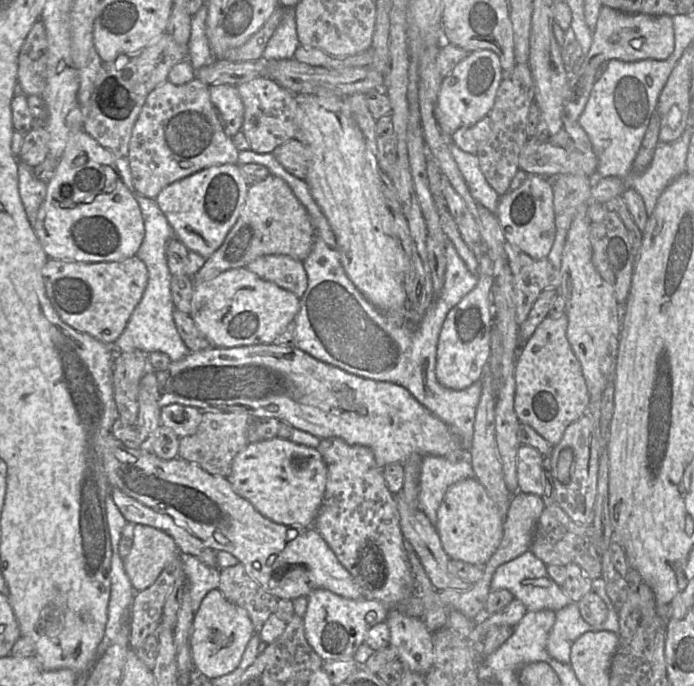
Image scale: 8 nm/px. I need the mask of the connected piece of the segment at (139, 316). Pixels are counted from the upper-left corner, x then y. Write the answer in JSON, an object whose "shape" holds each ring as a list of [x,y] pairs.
{"shape":[[[134,192],[134,195],[140,206],[145,226],[145,236],[136,256],[147,267],[148,284],[124,332],[115,341],[113,347],[116,352],[141,351],[147,355],[159,351],[167,354],[172,362],[179,361],[188,356],[190,350],[182,340],[173,318],[172,275],[168,267],[166,245],[171,238],[175,237],[174,231],[155,199],[137,192]]]}

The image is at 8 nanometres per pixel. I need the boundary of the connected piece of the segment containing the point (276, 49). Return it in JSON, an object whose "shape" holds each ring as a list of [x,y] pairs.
{"shape":[[[286,9],[280,24],[264,49],[262,59],[291,59],[299,45],[294,9]]]}

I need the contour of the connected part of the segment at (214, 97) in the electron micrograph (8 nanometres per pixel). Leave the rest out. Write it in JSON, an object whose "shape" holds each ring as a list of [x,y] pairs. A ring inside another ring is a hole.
{"shape":[[[231,84],[209,85],[210,98],[214,104],[229,137],[233,137],[242,129],[244,119],[244,104],[237,91]]]}

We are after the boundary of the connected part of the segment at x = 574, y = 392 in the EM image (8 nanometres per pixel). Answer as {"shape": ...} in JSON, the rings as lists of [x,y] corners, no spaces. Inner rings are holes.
{"shape":[[[565,312],[558,317],[546,317],[525,342],[515,361],[514,411],[520,423],[532,427],[552,446],[557,445],[565,429],[583,416],[590,395],[582,367],[566,337],[568,318]]]}

